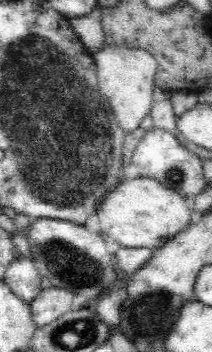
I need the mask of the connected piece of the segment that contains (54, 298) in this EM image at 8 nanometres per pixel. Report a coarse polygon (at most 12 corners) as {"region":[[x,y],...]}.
{"region":[[42,289],[29,303],[37,328],[70,312],[73,292]]}

